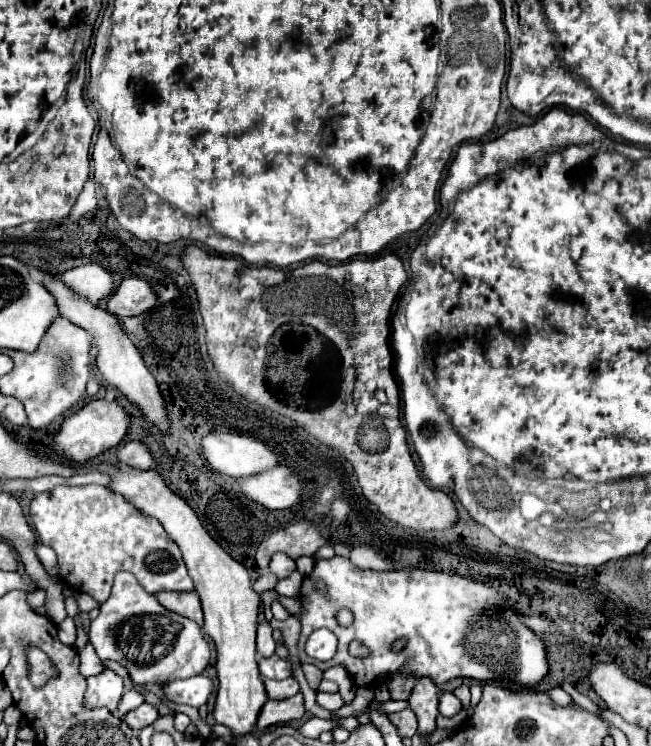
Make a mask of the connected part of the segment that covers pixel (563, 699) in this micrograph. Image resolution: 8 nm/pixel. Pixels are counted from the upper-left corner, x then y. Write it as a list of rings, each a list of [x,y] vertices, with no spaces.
[[[561,686],[549,688],[549,690],[547,690],[547,696],[549,696],[555,704],[559,704],[559,706],[569,706],[569,704],[571,704],[571,696],[569,696]]]

